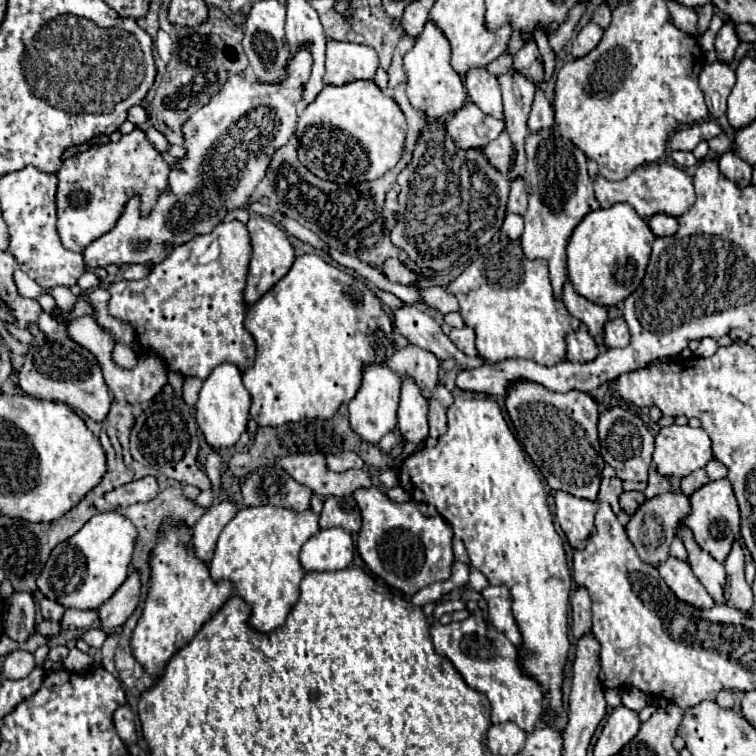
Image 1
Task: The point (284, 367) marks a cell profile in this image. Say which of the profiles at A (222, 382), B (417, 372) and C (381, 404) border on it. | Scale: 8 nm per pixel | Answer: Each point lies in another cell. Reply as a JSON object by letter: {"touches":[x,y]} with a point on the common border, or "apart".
{"A":{"touches":[249,396]},"B":{"touches":[391,355]},"C":{"touches":[361,375]}}

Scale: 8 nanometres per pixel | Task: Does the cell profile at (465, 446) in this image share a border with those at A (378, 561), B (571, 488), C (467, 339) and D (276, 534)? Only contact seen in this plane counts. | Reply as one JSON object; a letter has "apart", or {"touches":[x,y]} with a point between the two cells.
{"A":{"touches":[447,523]},"B":{"touches":[540,474]},"C":"apart","D":"apart"}

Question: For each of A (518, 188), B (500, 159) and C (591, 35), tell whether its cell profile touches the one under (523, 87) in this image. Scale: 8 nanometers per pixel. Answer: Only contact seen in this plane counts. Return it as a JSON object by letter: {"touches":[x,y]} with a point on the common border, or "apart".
{"A":{"touches":[517,174]},"B":{"touches":[514,149]},"C":"apart"}

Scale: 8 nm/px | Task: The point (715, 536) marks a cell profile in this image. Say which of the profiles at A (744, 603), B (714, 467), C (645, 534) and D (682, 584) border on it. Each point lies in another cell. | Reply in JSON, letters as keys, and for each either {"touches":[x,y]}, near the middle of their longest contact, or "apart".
{"A":{"touches":[729,551]},"B":{"touches":[718,479]},"C":{"touches":[690,510]},"D":"apart"}

